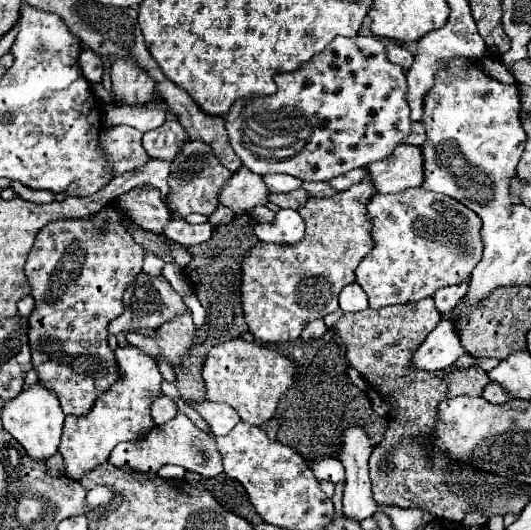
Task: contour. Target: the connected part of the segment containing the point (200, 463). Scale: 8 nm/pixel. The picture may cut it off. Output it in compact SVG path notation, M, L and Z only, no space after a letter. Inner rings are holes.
M180 411L177 417L165 425L157 425L143 441L131 441L131 443L119 443L109 457L111 465L115 467L129 467L135 471L145 471L145 473L157 473L159 467L171 463L171 465L181 465L187 471L201 473L205 477L215 477L223 472L222 457L216 448L213 437L197 429L192 421L181 417Z

